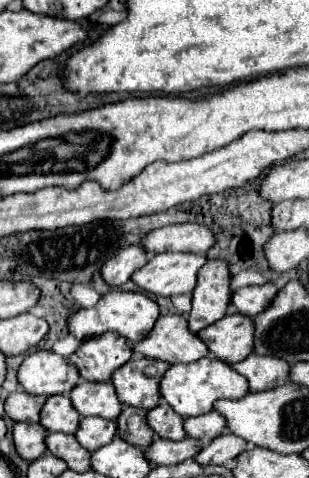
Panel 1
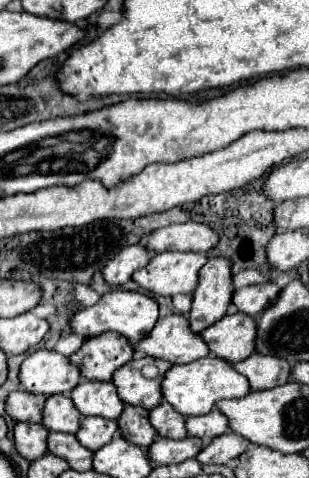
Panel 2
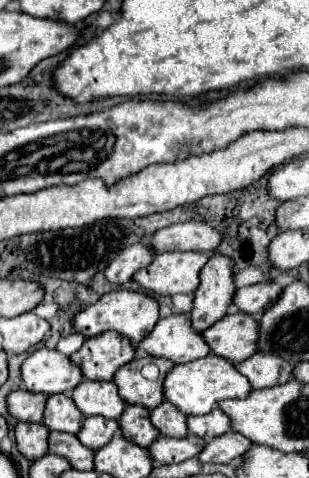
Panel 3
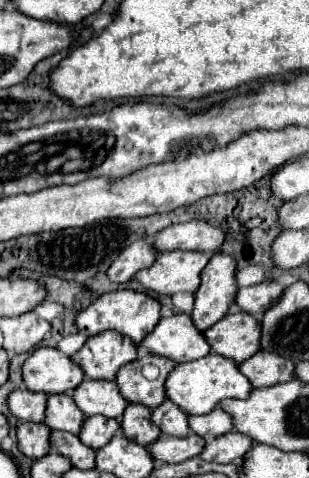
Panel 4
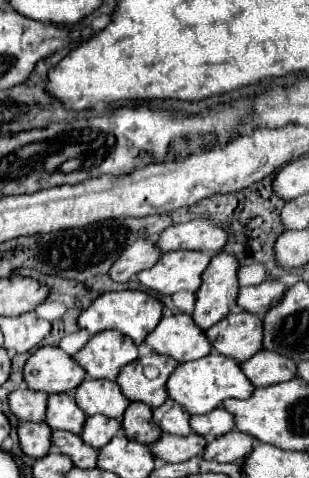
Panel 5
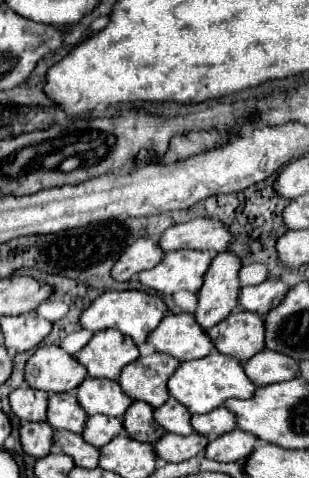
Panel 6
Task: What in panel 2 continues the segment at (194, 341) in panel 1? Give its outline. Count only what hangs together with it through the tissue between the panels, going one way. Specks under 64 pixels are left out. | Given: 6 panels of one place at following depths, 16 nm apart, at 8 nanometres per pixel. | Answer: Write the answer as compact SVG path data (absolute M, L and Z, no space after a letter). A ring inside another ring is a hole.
M168 314L158 318L152 332L134 346L134 352L168 360L172 364L182 364L208 356L210 350L204 340L198 338L198 334L192 334L186 316Z

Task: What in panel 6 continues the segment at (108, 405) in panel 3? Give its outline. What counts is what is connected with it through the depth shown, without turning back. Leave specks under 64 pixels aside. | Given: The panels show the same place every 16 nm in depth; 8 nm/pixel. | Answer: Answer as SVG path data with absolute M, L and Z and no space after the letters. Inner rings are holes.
M84 380L76 390L76 400L88 416L104 414L122 418L126 408L132 404L128 396L124 396L122 388L114 380Z

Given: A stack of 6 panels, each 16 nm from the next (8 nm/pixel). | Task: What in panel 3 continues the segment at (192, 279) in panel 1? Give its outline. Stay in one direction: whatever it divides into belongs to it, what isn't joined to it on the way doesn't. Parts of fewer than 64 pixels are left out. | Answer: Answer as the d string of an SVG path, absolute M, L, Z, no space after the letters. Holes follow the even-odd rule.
M162 252L156 254L148 268L134 274L134 280L158 296L194 292L198 274L208 262L208 252Z

